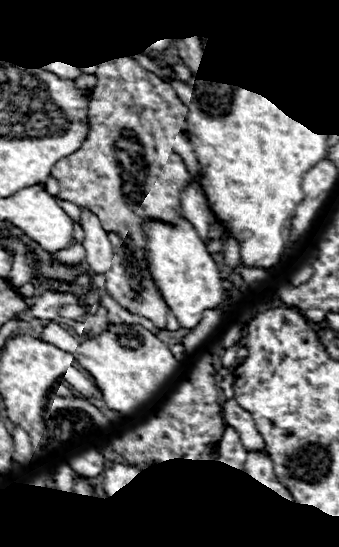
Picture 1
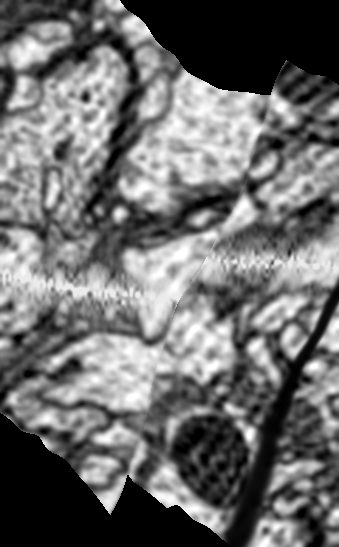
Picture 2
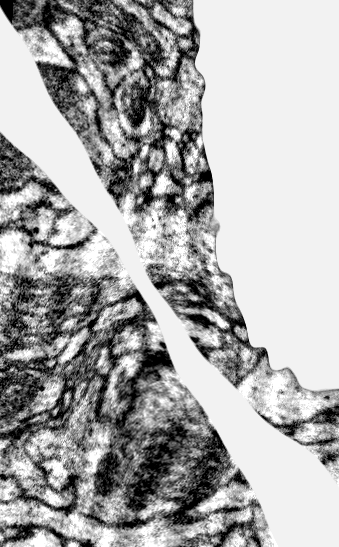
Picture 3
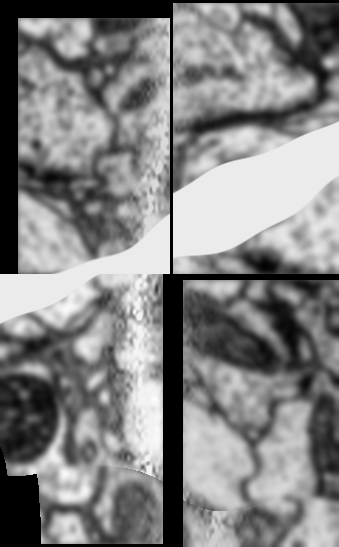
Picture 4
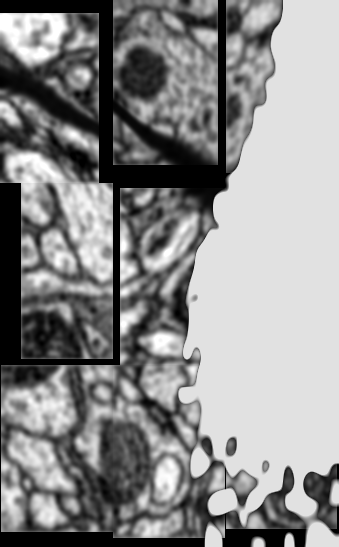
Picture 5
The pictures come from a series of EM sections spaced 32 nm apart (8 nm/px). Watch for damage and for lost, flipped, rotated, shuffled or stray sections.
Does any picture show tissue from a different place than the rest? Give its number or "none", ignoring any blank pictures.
3

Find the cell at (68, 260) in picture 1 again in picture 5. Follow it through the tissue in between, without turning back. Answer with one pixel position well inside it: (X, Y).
(161, 380)

